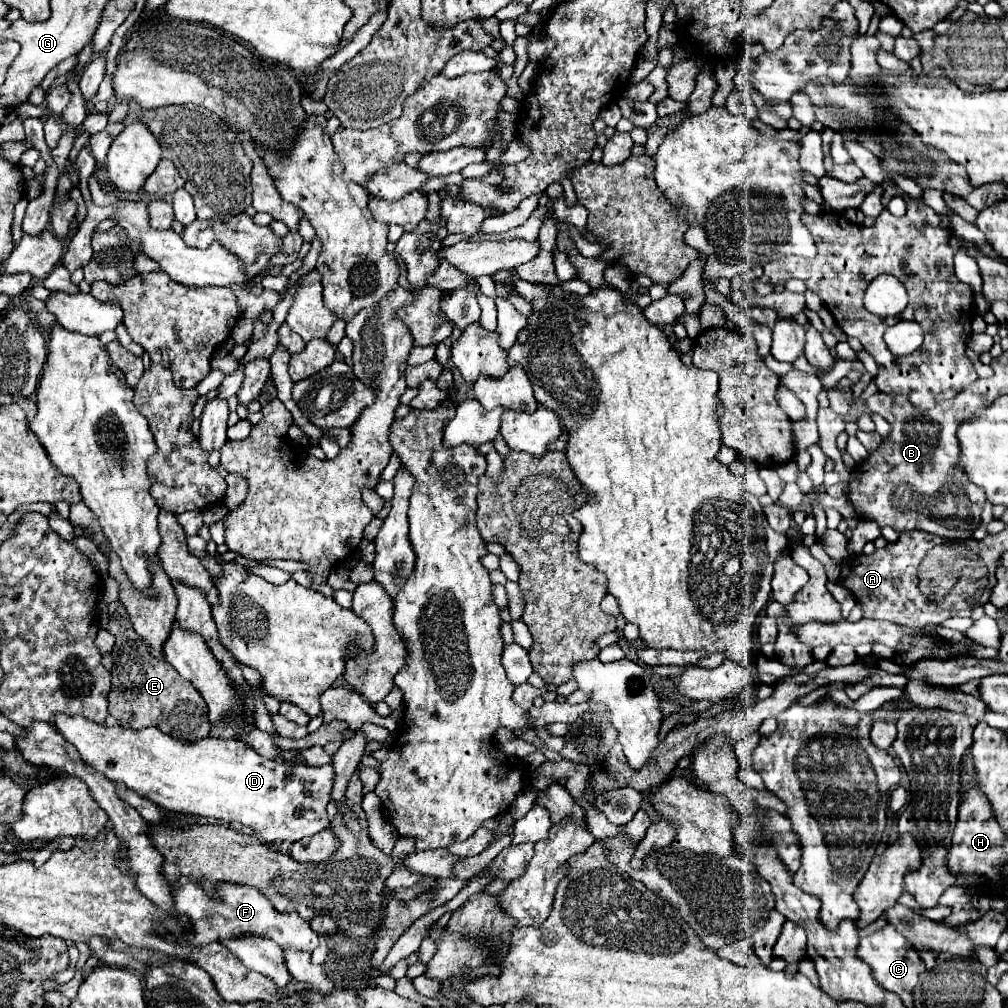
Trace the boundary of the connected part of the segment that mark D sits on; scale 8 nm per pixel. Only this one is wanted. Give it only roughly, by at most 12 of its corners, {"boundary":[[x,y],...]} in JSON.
{"boundary":[[55,714],[97,772],[263,844],[329,826],[329,764]]}

